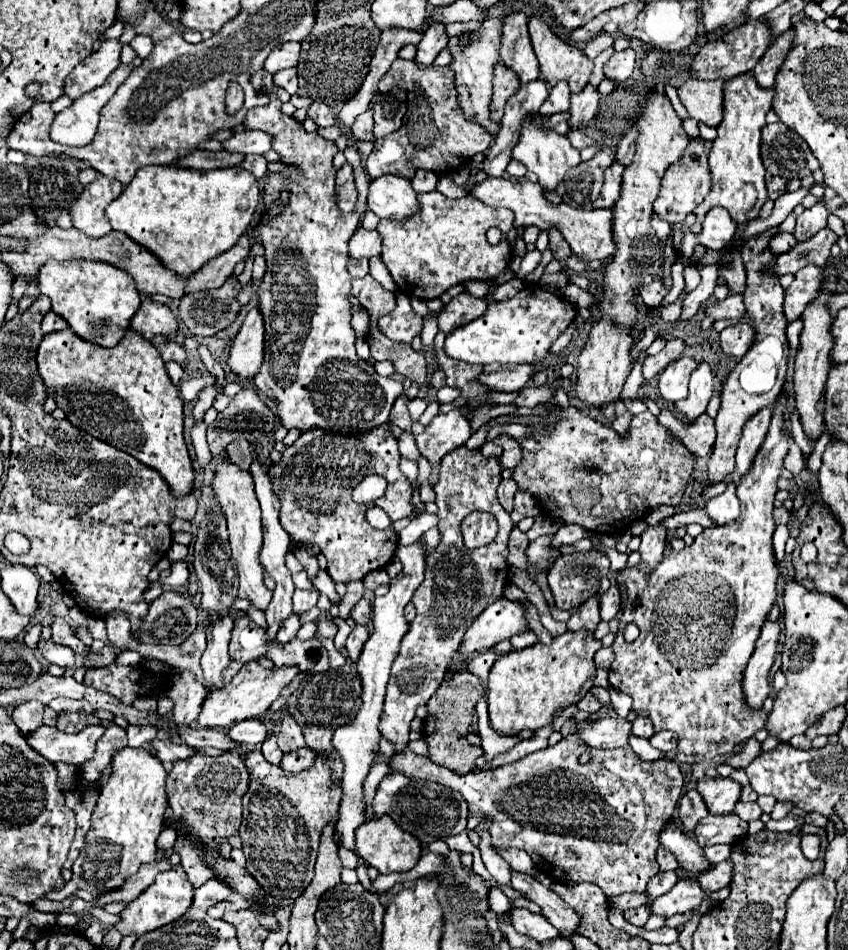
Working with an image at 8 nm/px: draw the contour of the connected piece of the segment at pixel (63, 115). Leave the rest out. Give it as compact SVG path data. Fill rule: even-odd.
M121 64L121 74L109 76L103 86L83 94L69 108L59 112L51 124L49 138L65 146L89 144L95 136L101 108L109 102L109 98L115 94L121 82L125 82L131 70L133 70L133 64Z

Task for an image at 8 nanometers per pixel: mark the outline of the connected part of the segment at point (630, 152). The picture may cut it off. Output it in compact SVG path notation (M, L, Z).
M637 128L629 130L629 132L621 138L621 142L619 142L619 146L617 146L617 162L619 162L619 164L629 166L629 164L633 162L633 156L635 156L635 140L637 140Z

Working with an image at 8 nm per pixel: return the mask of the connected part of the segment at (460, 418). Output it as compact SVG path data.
M455 408L443 416L435 416L433 422L425 428L425 432L415 438L421 456L431 462L431 474L429 474L431 486L435 486L439 480L441 458L447 452L463 446L469 436L471 436L471 426L469 420L465 418L465 408Z

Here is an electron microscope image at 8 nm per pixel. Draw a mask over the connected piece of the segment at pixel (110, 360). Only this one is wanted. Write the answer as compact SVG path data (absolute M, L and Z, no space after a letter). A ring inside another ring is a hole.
M67 328L43 338L37 350L37 364L47 386L47 394L53 396L61 410L65 410L69 422L157 470L169 484L175 498L183 498L195 490L195 470L183 440L183 400L179 398L177 388L171 384L161 354L155 346L149 346L149 342L141 340L141 336L133 334L129 328L115 350L105 350L101 346L81 342L81 338L71 334Z

